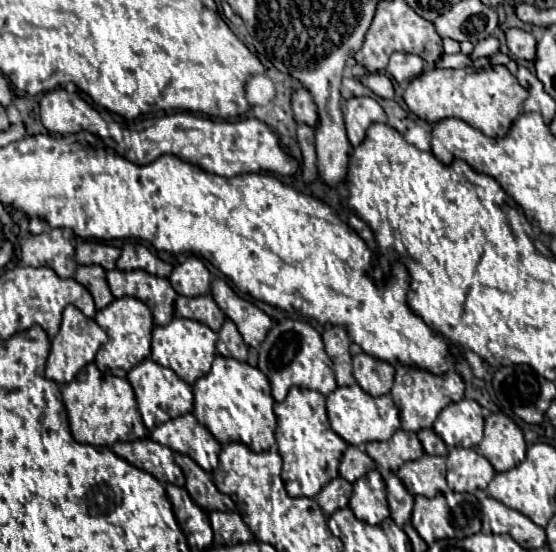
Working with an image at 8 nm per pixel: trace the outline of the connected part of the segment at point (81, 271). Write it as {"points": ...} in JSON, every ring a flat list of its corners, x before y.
{"points":[[77,266,73,278,91,292,97,310,105,308,113,300,113,294,105,280,105,270,101,266]]}

